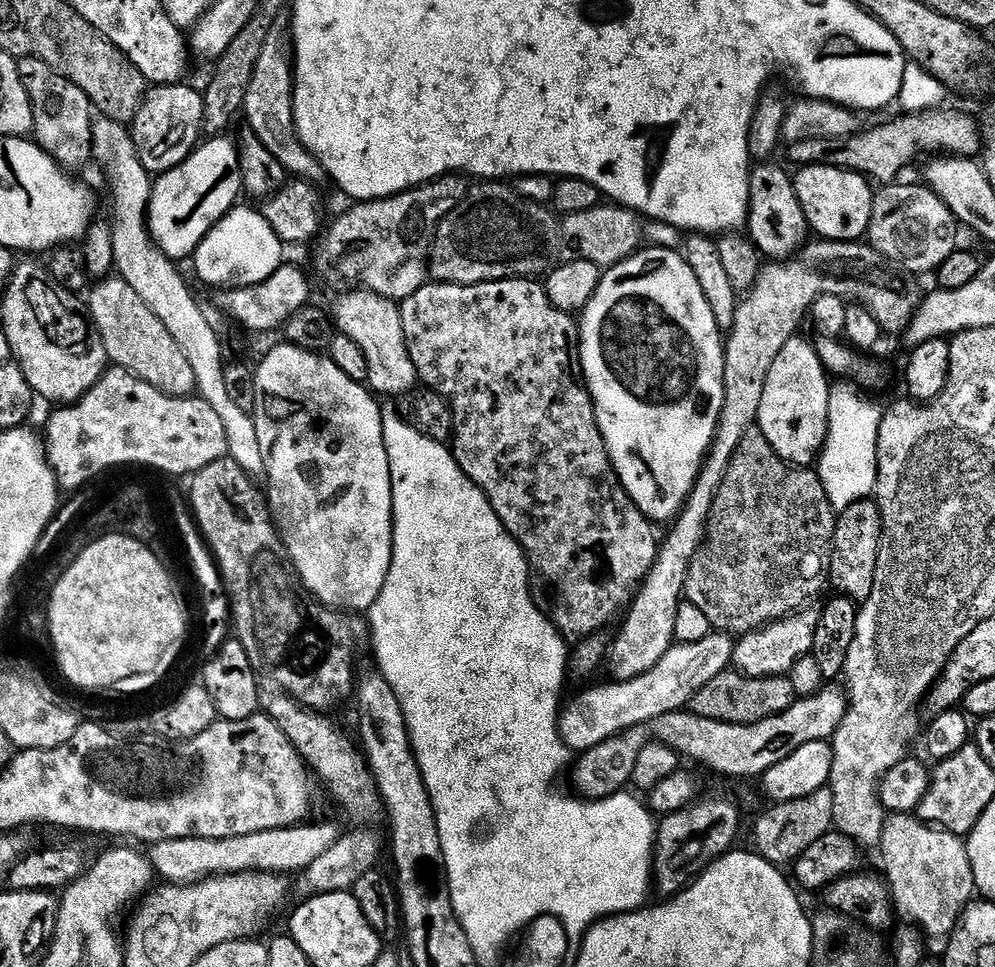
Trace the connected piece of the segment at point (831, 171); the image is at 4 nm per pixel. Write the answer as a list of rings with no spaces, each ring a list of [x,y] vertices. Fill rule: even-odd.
[[[809,164],[797,172],[800,173],[795,173],[794,183],[798,202],[806,214],[809,229],[819,239],[860,242],[869,235],[874,195],[869,177],[825,164]]]

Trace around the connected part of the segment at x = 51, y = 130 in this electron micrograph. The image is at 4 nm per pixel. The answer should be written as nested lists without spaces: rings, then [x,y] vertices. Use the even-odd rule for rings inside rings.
[[[21,57],[17,64],[19,76],[35,112],[35,141],[65,171],[75,172],[93,159],[92,122],[94,107],[89,97],[38,57]]]

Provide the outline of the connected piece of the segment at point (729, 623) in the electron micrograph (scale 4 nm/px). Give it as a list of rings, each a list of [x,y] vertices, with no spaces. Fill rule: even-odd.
[[[759,430],[747,432],[726,470],[726,478],[718,490],[718,494],[712,500],[712,509],[708,519],[708,531],[704,537],[702,547],[696,551],[694,558],[690,562],[688,571],[688,581],[684,584],[684,596],[686,600],[698,606],[706,614],[711,627],[725,628],[728,632],[733,632],[736,638],[741,638],[756,629],[763,629],[765,626],[781,620],[792,613],[797,613],[809,603],[807,601],[820,588],[820,583],[825,583],[826,577],[830,572],[832,562],[832,543],[834,542],[834,530],[836,529],[836,518],[838,512],[832,508],[830,498],[827,497],[826,490],[820,481],[817,473],[811,467],[796,467],[788,464],[779,457],[771,448],[770,442],[766,440]]]

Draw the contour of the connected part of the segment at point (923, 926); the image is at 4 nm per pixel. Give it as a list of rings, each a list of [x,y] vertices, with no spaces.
[[[891,813],[884,821],[883,834],[878,845],[882,850],[886,866],[886,880],[893,903],[897,909],[904,908],[912,921],[926,936],[945,939],[951,935],[960,920],[961,913],[968,907],[976,894],[973,867],[967,843],[959,836],[944,829],[926,824],[911,813]]]

